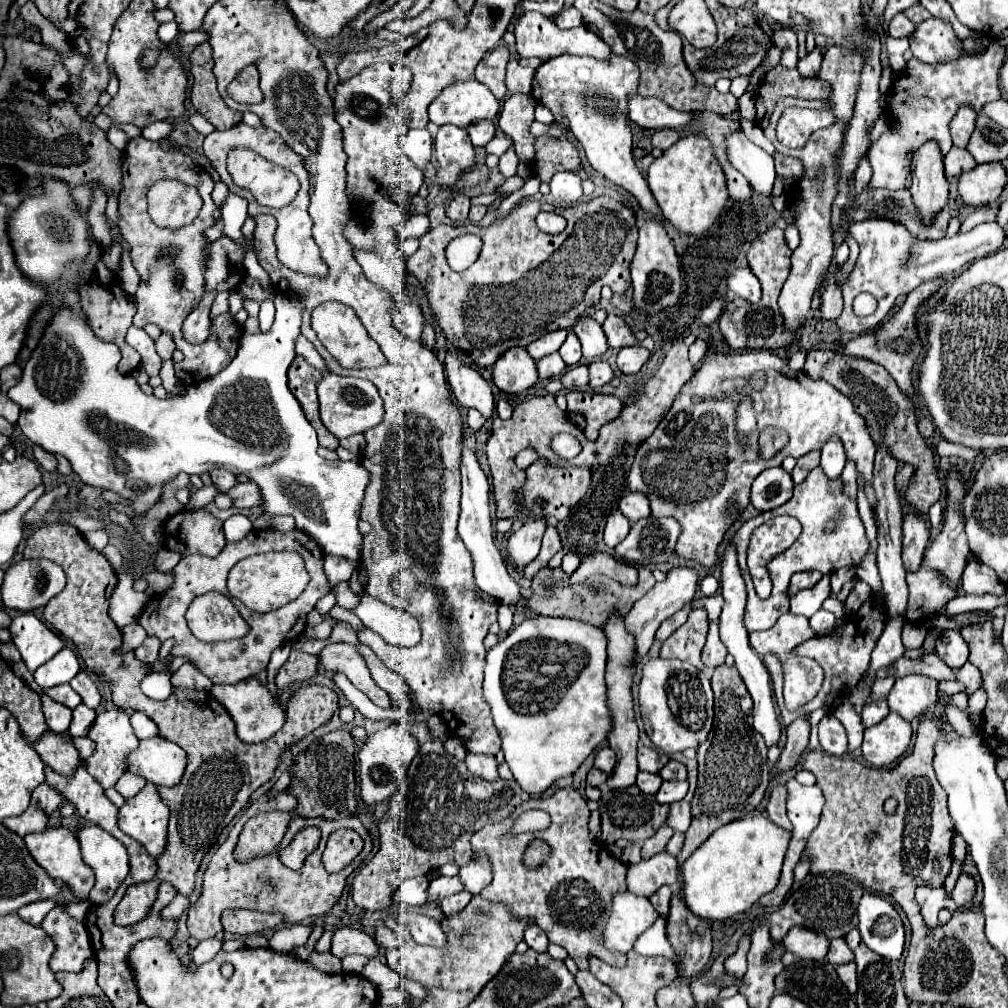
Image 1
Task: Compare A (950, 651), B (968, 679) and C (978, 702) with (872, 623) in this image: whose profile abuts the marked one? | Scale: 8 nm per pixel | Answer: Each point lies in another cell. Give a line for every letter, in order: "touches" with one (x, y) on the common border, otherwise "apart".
A: apart
B: apart
C: apart

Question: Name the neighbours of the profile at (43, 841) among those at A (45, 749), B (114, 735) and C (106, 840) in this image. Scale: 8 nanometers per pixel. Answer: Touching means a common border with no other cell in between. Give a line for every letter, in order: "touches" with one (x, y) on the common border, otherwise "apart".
A: apart
B: apart
C: touches (86, 864)

